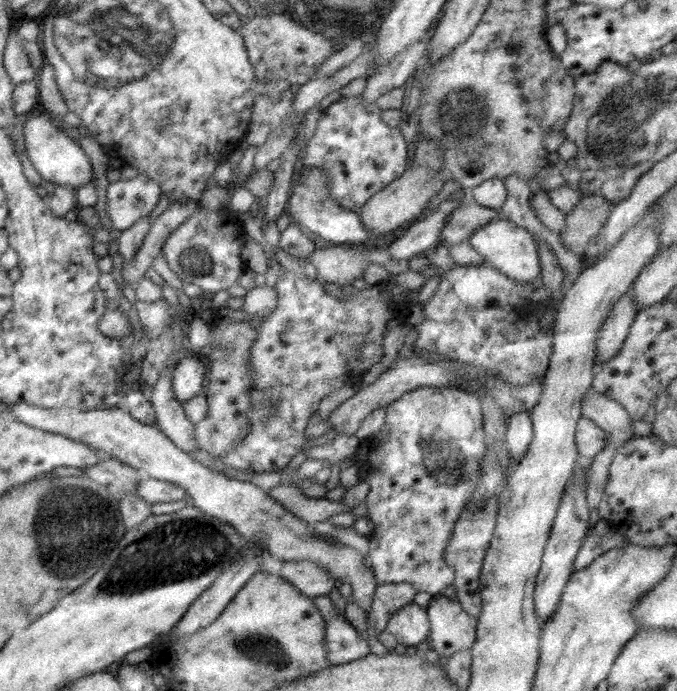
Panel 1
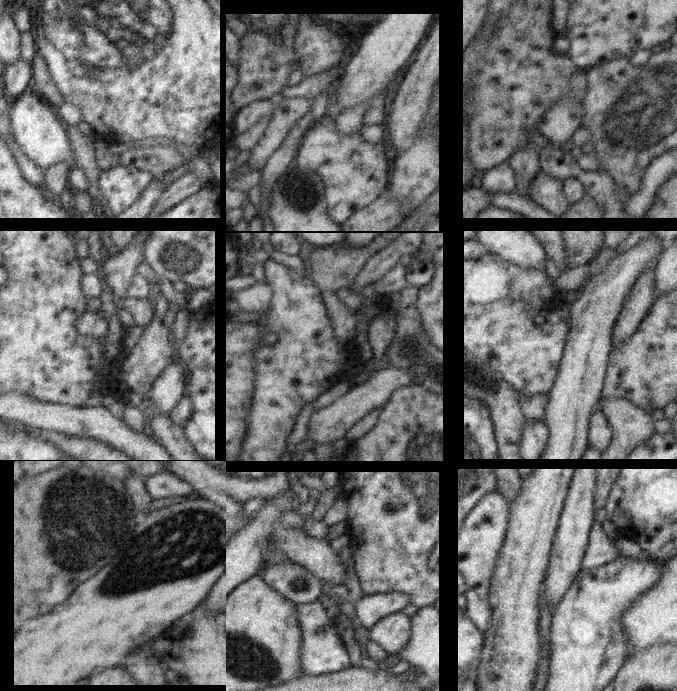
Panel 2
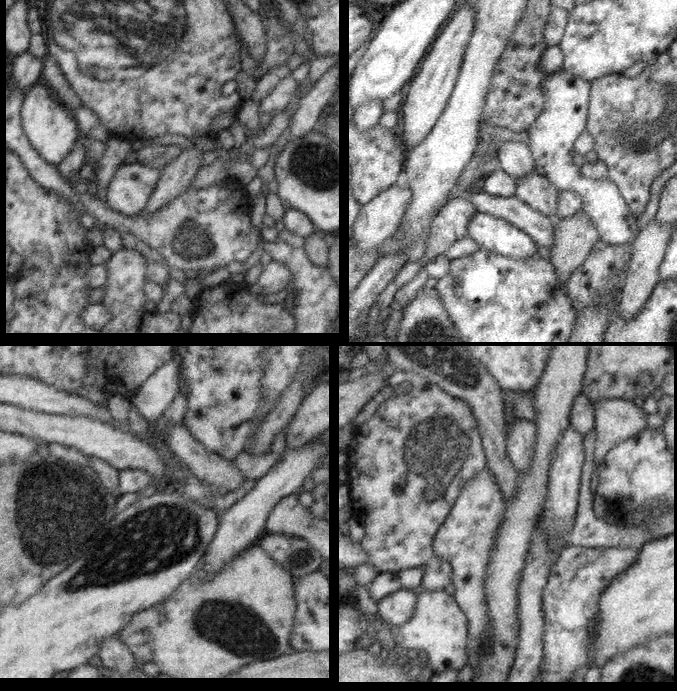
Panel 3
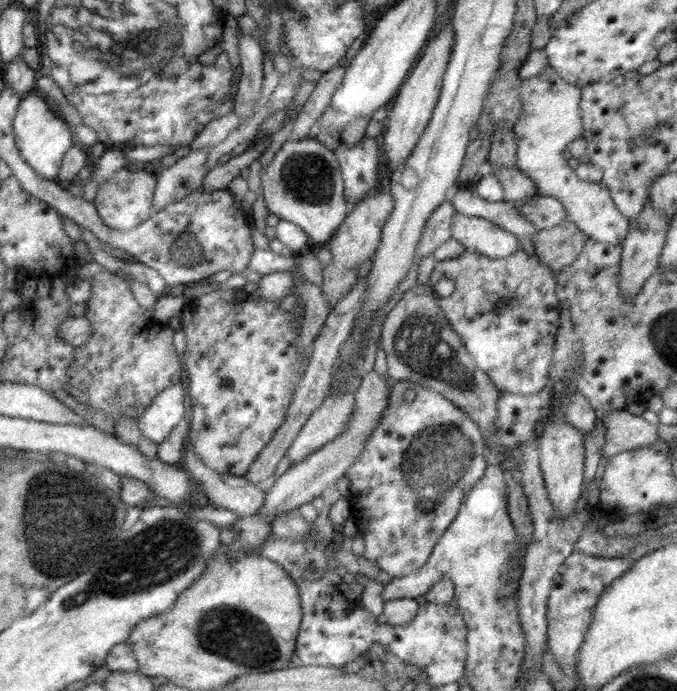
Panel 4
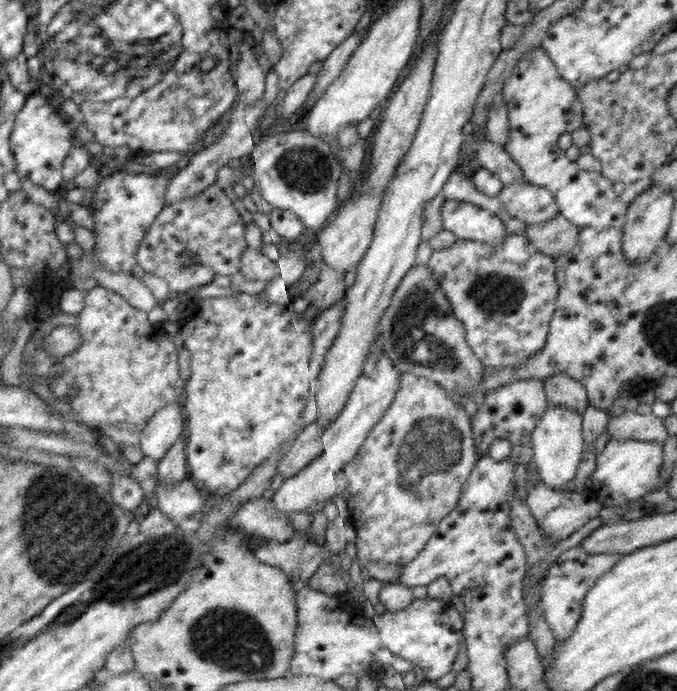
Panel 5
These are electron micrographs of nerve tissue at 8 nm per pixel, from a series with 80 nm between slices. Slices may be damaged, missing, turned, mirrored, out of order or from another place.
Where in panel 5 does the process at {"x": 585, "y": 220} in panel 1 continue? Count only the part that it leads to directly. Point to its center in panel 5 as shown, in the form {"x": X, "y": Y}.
{"x": 557, "y": 236}

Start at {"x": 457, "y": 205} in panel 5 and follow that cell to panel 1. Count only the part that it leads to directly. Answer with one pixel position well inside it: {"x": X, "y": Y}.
{"x": 512, "y": 250}

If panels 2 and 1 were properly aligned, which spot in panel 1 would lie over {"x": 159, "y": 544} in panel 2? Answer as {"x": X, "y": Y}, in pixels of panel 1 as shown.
{"x": 146, "y": 551}

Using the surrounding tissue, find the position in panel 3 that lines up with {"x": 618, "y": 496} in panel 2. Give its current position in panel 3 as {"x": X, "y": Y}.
{"x": 607, "y": 479}

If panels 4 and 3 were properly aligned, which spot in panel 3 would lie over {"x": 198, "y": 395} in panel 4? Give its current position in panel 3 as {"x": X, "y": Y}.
{"x": 188, "y": 382}

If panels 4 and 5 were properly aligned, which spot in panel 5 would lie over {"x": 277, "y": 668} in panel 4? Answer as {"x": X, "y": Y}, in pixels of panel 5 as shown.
{"x": 279, "y": 677}

